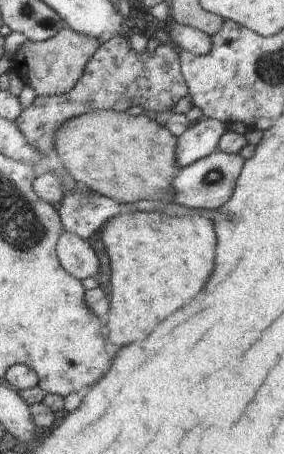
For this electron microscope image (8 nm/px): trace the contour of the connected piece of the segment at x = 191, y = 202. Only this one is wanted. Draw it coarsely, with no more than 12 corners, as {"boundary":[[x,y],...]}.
{"boundary":[[218,150],[181,168],[173,203],[215,212],[235,191],[241,154]]}

